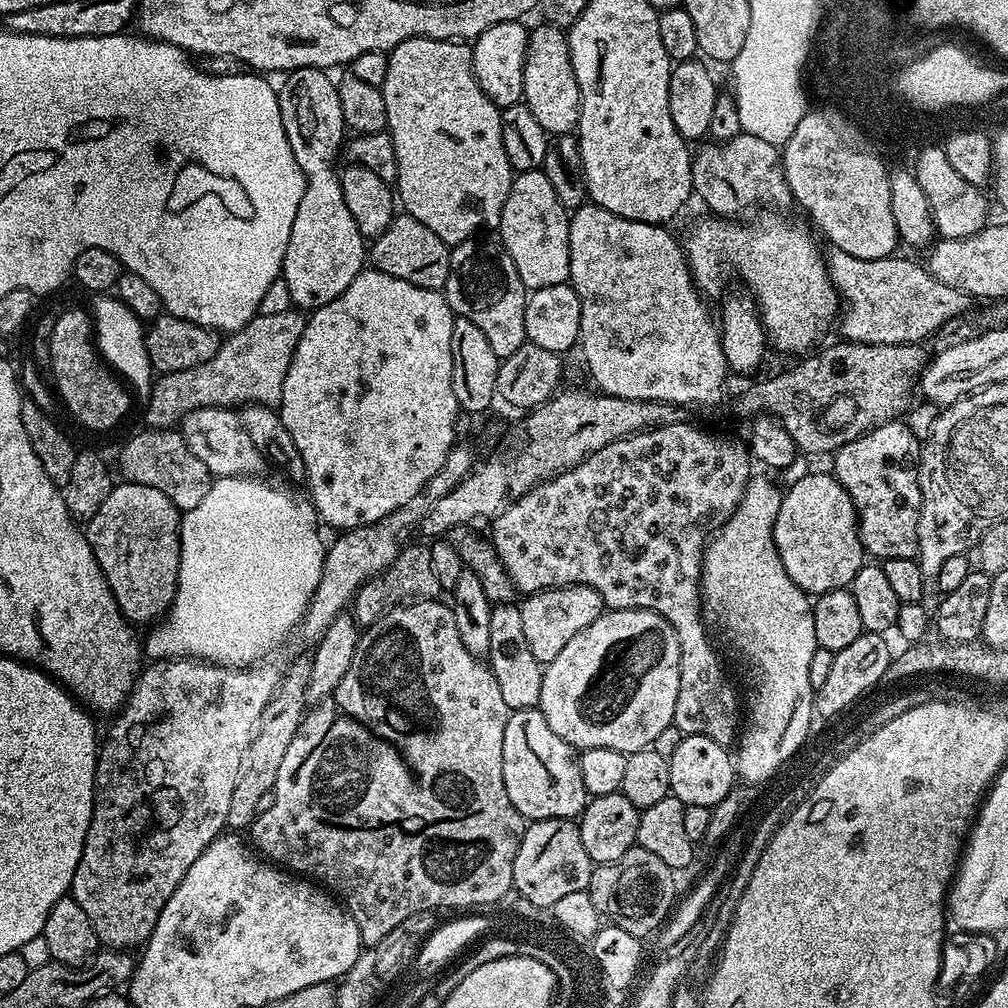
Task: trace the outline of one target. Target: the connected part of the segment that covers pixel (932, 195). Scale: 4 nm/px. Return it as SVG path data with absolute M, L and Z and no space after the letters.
M936 146L931 151L915 153L916 181L928 203L932 215L933 229L943 239L966 238L978 234L989 223L988 200L989 197L980 193L981 189L975 184L966 182L954 166L950 166L950 158L946 158L943 147Z

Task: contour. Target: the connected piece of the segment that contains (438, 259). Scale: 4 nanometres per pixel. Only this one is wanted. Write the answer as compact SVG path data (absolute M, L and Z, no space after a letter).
M407 214L393 215L388 229L370 244L371 267L394 278L402 278L402 282L410 282L419 288L443 289L446 278L452 272L451 257L449 245L444 244L442 238L430 230L430 226L422 226L418 218Z

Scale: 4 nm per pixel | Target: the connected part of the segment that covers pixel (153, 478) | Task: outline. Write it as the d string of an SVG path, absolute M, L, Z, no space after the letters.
M153 427L152 432L140 432L120 452L120 472L130 484L150 486L154 490L162 490L166 498L181 513L196 508L202 498L212 488L212 473L202 466L201 460L186 446L183 436L176 430L165 430Z

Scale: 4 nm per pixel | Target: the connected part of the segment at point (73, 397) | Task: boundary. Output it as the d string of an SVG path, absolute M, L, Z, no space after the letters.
M72 308L55 319L53 334L50 335L54 385L60 391L65 406L76 415L78 423L96 432L104 432L127 414L129 389L113 375L109 365L102 359L94 339L93 319L85 309L83 312L80 308Z

